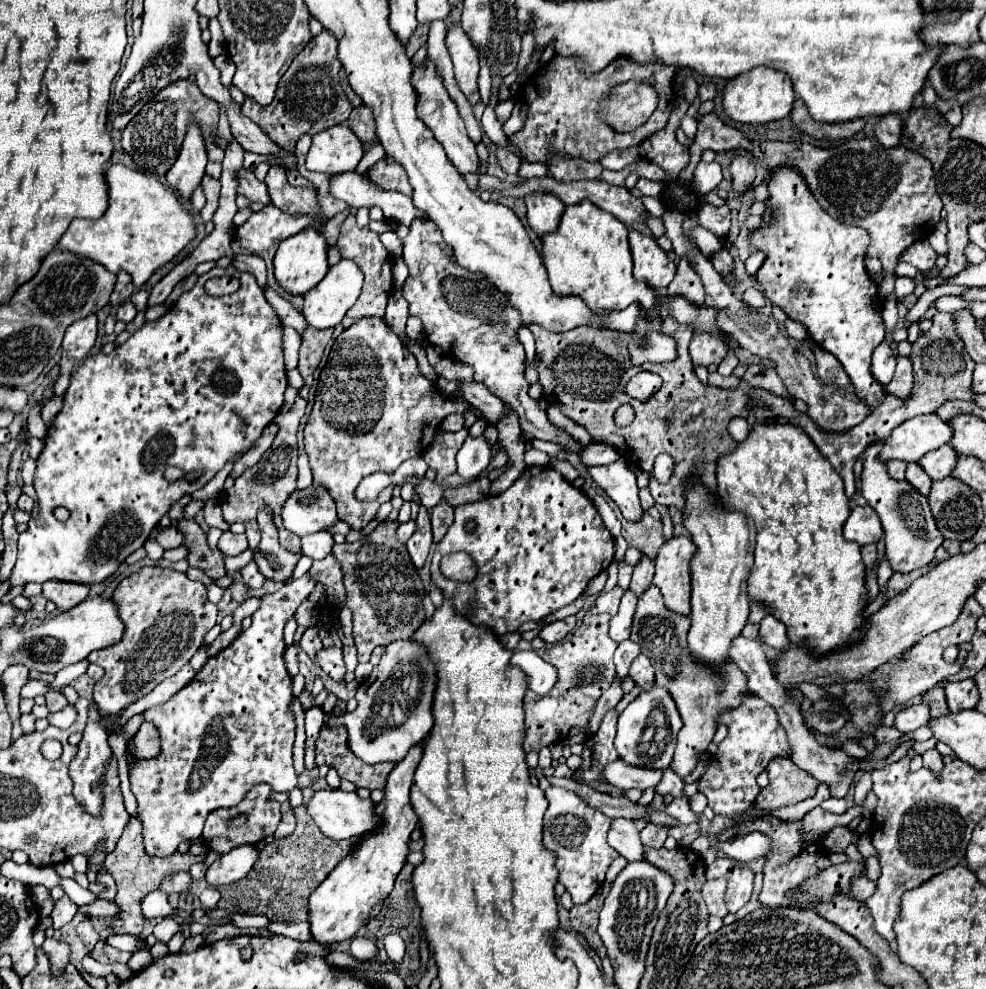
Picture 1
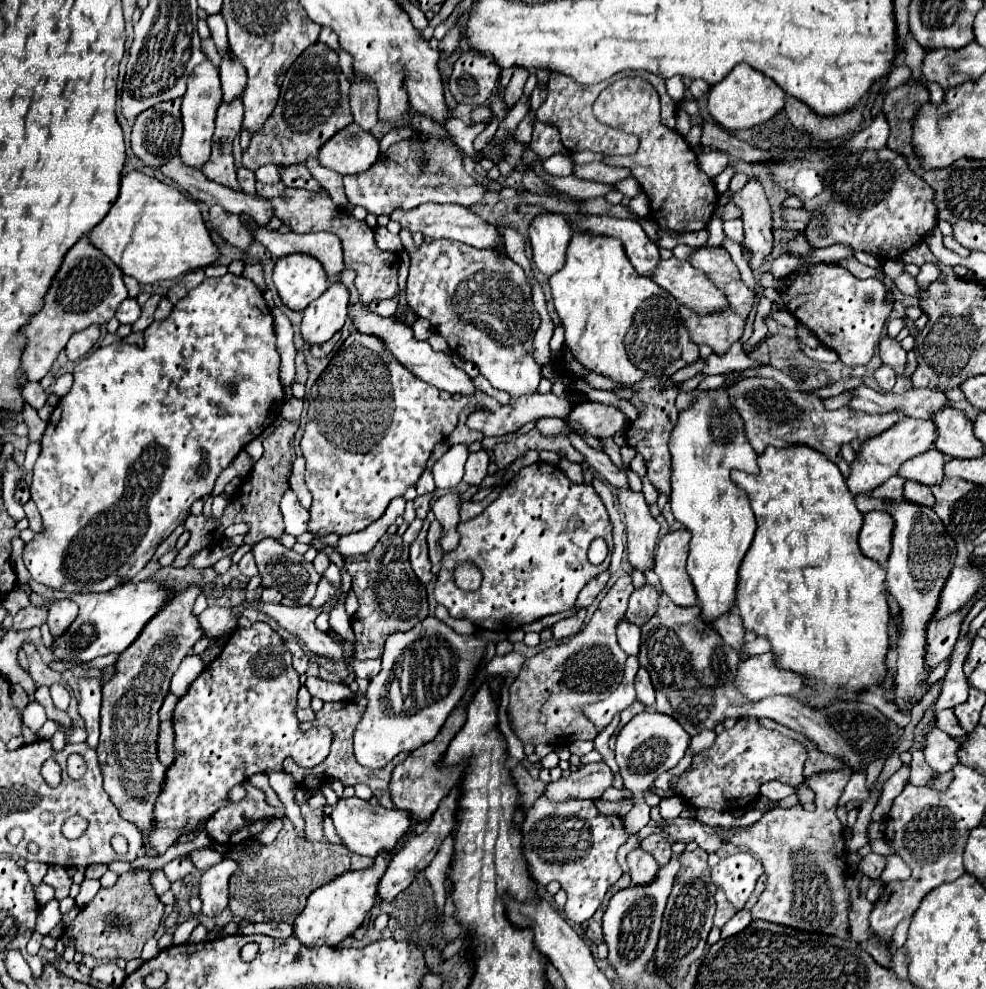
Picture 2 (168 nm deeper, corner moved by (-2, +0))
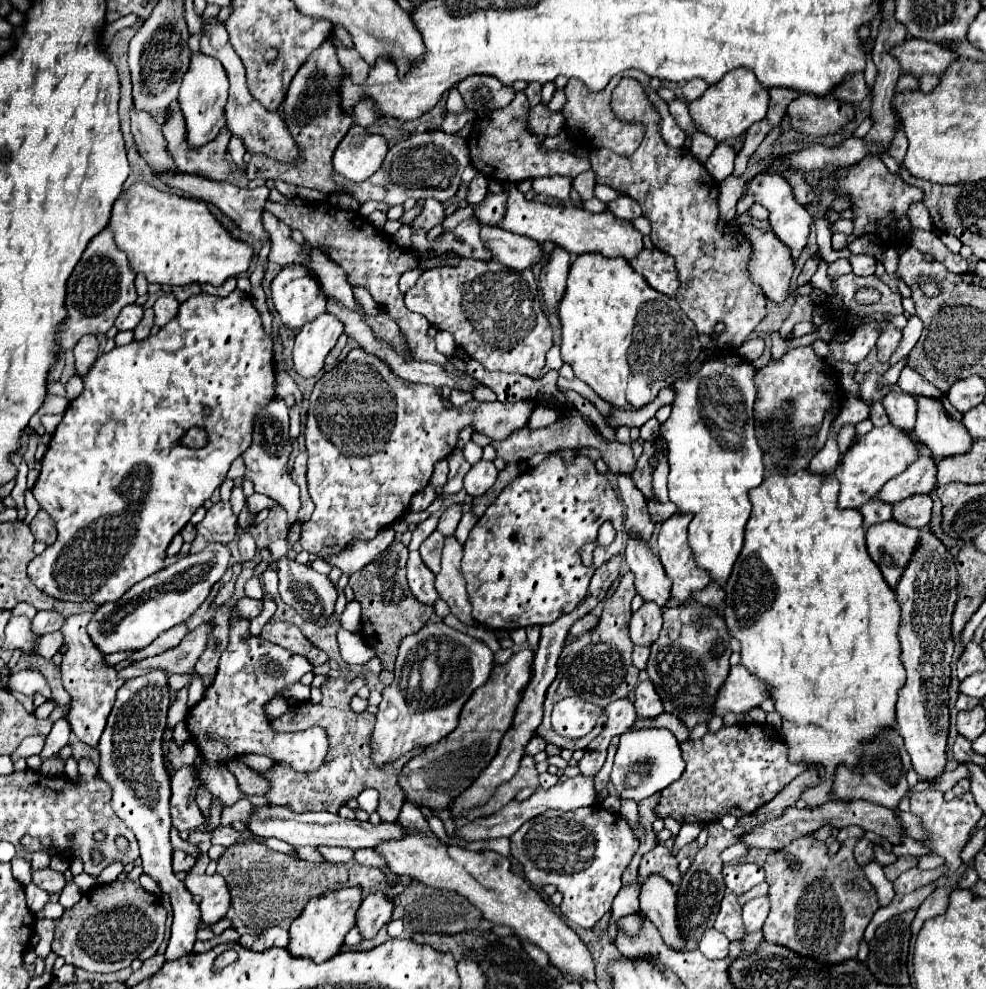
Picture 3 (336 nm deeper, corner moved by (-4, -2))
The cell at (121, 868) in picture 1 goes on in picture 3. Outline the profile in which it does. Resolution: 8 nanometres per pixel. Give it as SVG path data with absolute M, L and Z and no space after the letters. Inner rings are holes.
M113 881L113 883L97 885L95 889L83 893L81 901L73 909L67 909L63 913L61 923L55 929L53 951L61 955L65 963L71 963L87 971L99 971L99 973L119 971L123 967L129 967L133 959L145 961L157 953L165 935L165 919L167 919L167 911L161 905L161 899L157 895L147 893L137 881Z

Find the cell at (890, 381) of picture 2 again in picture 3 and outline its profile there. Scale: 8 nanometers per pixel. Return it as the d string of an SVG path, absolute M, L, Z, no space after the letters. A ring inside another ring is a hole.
M889 391L883 397L883 407L891 419L891 423L897 429L903 431L913 431L913 423L915 423L915 413L917 413L917 401L911 395L901 395L897 391Z

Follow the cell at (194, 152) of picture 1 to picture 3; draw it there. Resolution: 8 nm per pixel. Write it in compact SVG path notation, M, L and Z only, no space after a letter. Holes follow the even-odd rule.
M195 53L189 65L189 71L183 77L183 85L179 89L179 107L185 117L187 125L187 143L193 147L203 147L209 143L217 133L225 127L225 103L227 103L227 91L229 81L225 75L225 69L221 63L213 57L207 57L203 53Z

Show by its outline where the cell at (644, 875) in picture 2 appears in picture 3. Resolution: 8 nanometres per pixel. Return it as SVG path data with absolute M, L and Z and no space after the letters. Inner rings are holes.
M653 873L645 881L641 881L639 901L641 901L641 911L661 931L665 943L677 951L683 949L681 933L677 931L677 913L675 913L677 889L675 885L667 883L661 875Z

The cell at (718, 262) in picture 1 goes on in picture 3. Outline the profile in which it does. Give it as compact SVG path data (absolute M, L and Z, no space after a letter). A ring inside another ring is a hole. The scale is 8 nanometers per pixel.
M629 77L621 79L621 83L613 89L613 95L611 95L611 111L621 121L641 125L645 129L645 137L643 137L643 143L639 145L639 149L631 157L618 155L606 148L593 150L590 154L590 162L593 165L593 171L597 173L597 183L609 185L609 187L617 189L621 195L627 195L627 197L639 201L639 205L643 209L643 217L647 217L653 227L651 241L655 243L657 249L675 257L679 281L681 281L681 291L677 291L675 299L679 301L679 305L687 313L687 317L695 323L697 333L715 337L715 325L723 323L725 329L723 329L723 333L717 335L717 345L721 349L739 347L749 337L749 333L753 333L757 323L765 317L767 297L763 295L761 287L757 287L747 275L747 261L751 255L751 247L745 241L739 227L717 229L719 183L705 171L703 163L699 163L697 157L693 153L689 153L689 149L671 147L663 141L661 115L657 113L657 109L653 107L653 103L647 97L643 85L637 79L629 79Z

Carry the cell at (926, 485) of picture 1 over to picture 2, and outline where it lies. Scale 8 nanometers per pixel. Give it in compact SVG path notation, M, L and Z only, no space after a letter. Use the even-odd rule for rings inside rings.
M905 481L905 491L903 491L903 499L915 505L923 505L923 507L933 507L935 505L935 497L931 493L929 487L917 485L915 481Z

